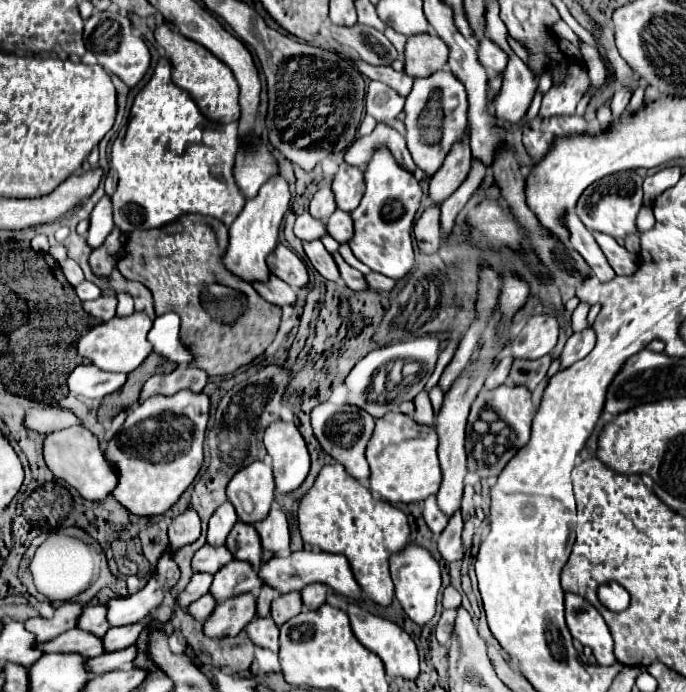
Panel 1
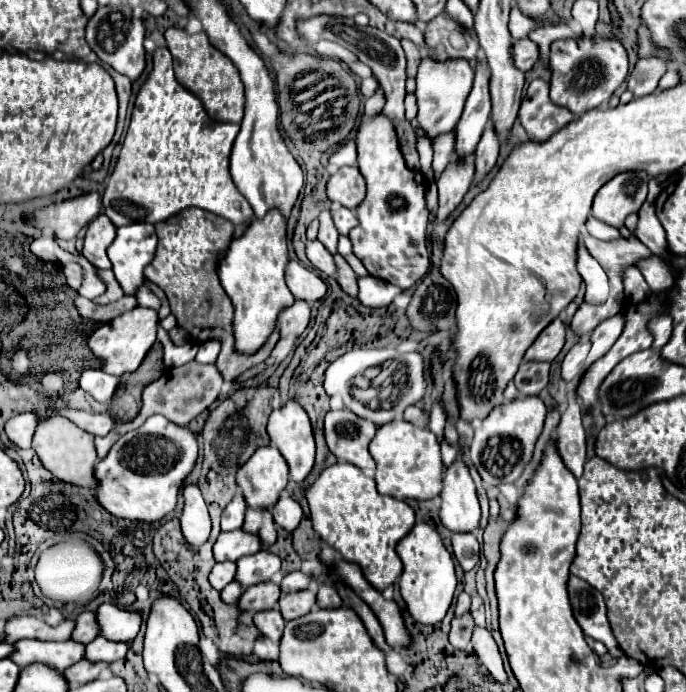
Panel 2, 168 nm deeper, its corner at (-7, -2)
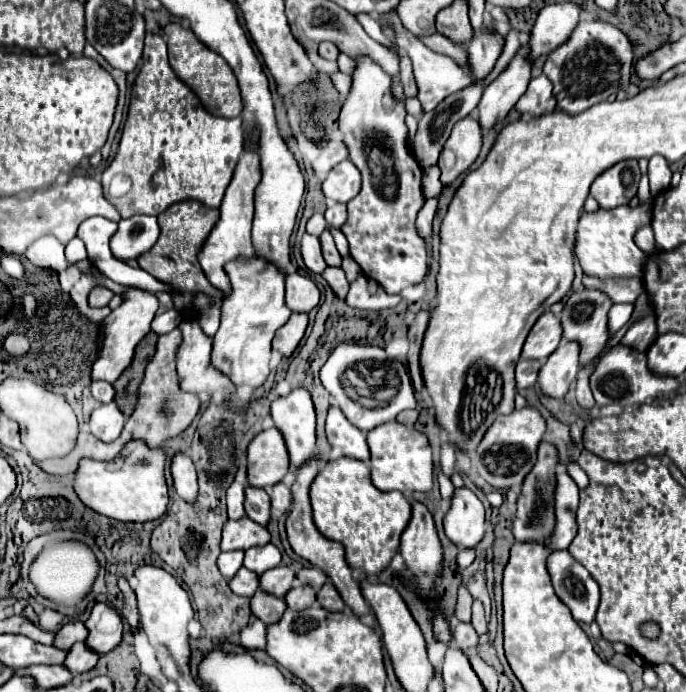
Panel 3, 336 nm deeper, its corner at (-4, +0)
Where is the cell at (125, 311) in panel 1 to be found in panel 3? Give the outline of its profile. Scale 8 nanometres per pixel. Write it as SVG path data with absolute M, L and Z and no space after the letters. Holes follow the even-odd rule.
M131 216L119 222L119 230L111 238L111 252L121 258L137 258L153 248L159 238L159 224L155 216Z

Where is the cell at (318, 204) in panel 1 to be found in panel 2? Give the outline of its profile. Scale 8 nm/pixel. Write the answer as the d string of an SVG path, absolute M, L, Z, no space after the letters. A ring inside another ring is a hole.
M324 210L322 214L320 214L320 232L318 232L318 240L332 252L332 254L336 254L336 242L338 242L338 230L336 230L336 226L334 226L334 222L332 222L332 214L330 214L330 210Z

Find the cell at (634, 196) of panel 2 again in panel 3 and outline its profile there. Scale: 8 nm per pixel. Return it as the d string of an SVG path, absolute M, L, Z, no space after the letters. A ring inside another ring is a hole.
M621 160L615 168L603 172L603 176L595 178L591 184L591 194L597 198L601 208L617 208L621 204L629 204L637 194L641 172L637 160Z

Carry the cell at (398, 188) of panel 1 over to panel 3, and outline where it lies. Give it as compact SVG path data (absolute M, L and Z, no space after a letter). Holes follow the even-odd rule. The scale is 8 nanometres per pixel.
M367 56L355 58L353 84L339 112L339 130L349 150L349 160L363 176L361 192L347 204L349 218L341 232L349 240L349 252L367 278L373 278L389 294L419 284L427 274L425 242L415 230L415 218L425 204L421 192L423 170L407 148L405 102L391 96L391 76Z

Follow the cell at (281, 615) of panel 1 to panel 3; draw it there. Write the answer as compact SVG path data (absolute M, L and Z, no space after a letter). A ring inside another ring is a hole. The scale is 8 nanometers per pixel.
M295 584L295 586L287 592L285 600L287 600L287 606L289 606L291 610L305 610L305 608L309 608L309 606L315 604L317 592L315 592L311 586L307 586L307 584Z

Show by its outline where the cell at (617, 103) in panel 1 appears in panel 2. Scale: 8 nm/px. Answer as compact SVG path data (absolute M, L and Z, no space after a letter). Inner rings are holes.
M646 58L646 60L636 62L628 78L628 90L634 94L634 98L652 94L656 90L658 80L666 72L666 64L668 60L664 58Z

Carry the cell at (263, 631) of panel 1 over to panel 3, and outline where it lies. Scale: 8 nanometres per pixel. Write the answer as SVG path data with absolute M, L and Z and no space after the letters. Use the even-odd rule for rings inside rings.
M257 590L255 596L251 598L251 612L263 620L265 624L273 624L277 622L283 612L285 612L287 604L285 604L285 598L277 598L269 592L263 592L263 590Z

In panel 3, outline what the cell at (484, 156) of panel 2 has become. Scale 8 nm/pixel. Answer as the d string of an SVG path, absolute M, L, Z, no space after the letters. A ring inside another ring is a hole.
M521 44L507 68L485 88L477 108L479 124L483 128L491 128L495 122L501 122L527 90L529 80L531 60L527 60L527 44Z

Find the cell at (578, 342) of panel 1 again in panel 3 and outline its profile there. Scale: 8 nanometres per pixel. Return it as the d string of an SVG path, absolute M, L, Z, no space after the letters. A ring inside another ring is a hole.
M561 342L539 370L537 388L549 398L563 398L579 372L579 344Z

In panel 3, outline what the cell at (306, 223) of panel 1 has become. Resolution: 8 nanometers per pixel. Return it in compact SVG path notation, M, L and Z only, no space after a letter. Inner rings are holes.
M315 214L315 216L311 216L309 218L309 222L307 222L307 232L309 234L315 234L315 236L321 236L325 230L327 230L327 220L323 218L323 214Z

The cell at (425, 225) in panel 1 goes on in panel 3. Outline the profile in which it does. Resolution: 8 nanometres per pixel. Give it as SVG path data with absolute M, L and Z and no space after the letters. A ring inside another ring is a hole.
M469 114L455 124L437 164L441 168L443 184L451 184L461 172L465 172L477 160L481 150L481 138L483 132L475 114Z

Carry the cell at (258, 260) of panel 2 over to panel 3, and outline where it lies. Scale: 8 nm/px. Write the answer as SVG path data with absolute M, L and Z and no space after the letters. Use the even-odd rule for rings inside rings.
M251 258L251 260L235 260L227 264L227 274L231 278L233 292L229 298L223 300L221 308L221 326L213 336L213 350L211 350L211 366L225 376L231 378L235 386L251 386L259 388L269 376L269 358L271 358L271 340L275 332L289 320L291 310L285 306L285 274L279 272L273 264Z

